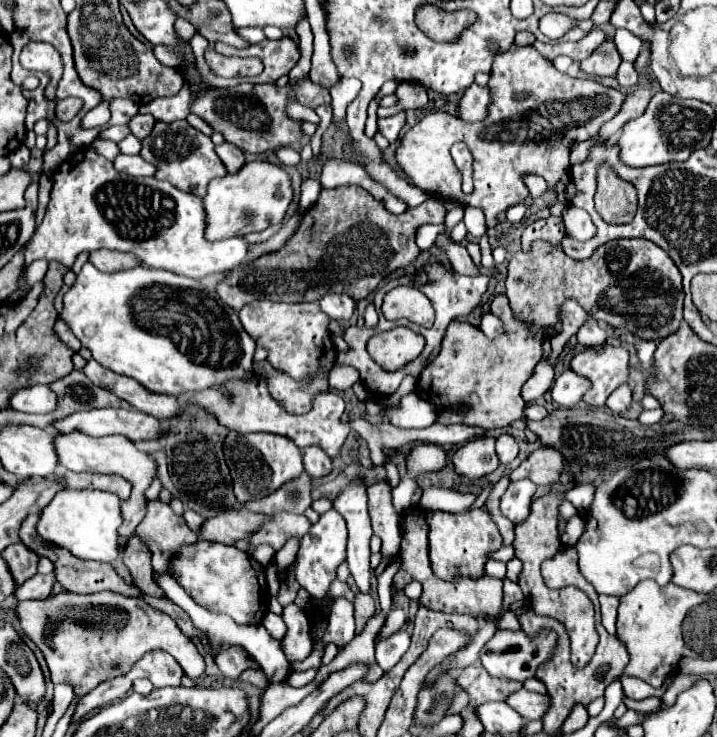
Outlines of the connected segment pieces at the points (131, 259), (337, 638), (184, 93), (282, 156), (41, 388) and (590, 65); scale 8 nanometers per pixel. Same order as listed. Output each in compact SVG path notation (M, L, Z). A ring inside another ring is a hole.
M99 249L91 253L91 263L101 271L119 271L119 269L133 269L143 265L133 253L123 251L111 251L111 249Z
M337 599L329 609L329 625L323 633L323 639L335 643L337 647L347 645L355 635L355 619L353 619L353 605L347 599Z
M185 81L179 95L157 98L151 103L140 105L139 113L151 113L157 121L185 119L189 115L189 101L191 101L191 91L187 89L187 81Z
M291 147L279 149L279 151L277 151L277 157L279 157L279 161L281 161L283 165L297 165L297 163L301 161L301 155L299 155L295 149L291 149Z
M35 385L35 389L19 389L11 397L11 407L25 413L51 413L57 409L57 393L47 385Z
M605 41L591 57L587 57L585 61L581 61L581 69L589 75L615 75L619 65L621 65L621 55L615 47L613 41ZM607 47L607 49L605 49Z

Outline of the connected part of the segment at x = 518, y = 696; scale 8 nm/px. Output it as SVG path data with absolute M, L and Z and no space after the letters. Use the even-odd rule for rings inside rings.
M519 689L515 693L511 693L507 697L507 705L513 707L521 717L525 717L527 721L533 719L541 719L543 713L547 711L549 705L549 695L539 695L539 693L531 693L527 689Z

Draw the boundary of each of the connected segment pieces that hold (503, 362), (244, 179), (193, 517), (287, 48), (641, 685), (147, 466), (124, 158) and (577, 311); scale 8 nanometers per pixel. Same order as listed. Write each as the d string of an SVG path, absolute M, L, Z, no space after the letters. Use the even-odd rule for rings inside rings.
M497 295L499 301L493 301L493 315L497 315L507 327L507 335L499 339L489 339L483 335L479 327L473 327L469 323L453 321L447 327L447 333L441 343L441 353L425 369L425 375L433 379L431 389L441 399L439 409L439 423L453 425L453 423L465 423L465 425L479 425L487 431L501 429L511 425L513 421L521 419L525 401L521 397L523 383L531 377L535 365L539 363L543 355L541 347L541 333L531 337L523 325L515 325L515 317L509 307L509 299L505 295ZM457 405L469 405L471 411L467 413L453 413L451 407Z
M249 161L237 173L213 179L203 201L207 209L207 239L231 239L281 223L293 201L293 185L289 173L279 165L269 161Z
M188 510L183 515L188 527L195 533L199 533L201 525L205 523L205 519L201 515L195 513L194 511Z
M285 37L281 41L263 41L257 45L251 45L249 49L235 49L223 43L215 43L213 49L221 55L253 55L259 57L265 65L263 73L253 77L253 83L275 83L281 75L287 75L293 65L299 61L301 53L293 39Z
M627 675L621 677L623 691L625 691L625 695L631 697L631 699L645 699L645 697L651 697L651 695L659 695L659 697L663 697L663 693L665 693L667 687L671 685L671 681L673 681L673 677L667 677L665 685L663 685L659 691L655 691L655 689L651 689L651 685L647 685L643 679L627 677Z
M69 433L69 435L57 435L55 445L59 447L59 461L61 469L69 469L75 473L105 473L105 475L121 475L133 485L131 497L127 503L123 503L123 517L125 523L121 525L121 539L127 539L135 533L139 521L147 513L147 499L145 491L155 479L157 463L145 453L139 451L127 437L123 435L111 435L111 437L87 437L85 433Z
M117 155L113 165L117 171L123 171L127 175L143 175L143 177L147 175L149 177L155 173L155 167L139 155Z
M567 301L561 305L563 309L559 311L559 333L553 337L553 355L551 355L551 363L557 361L557 355L561 353L563 345L567 343L567 339L571 335L577 333L577 329L587 321L587 313L583 311L583 307L577 301Z

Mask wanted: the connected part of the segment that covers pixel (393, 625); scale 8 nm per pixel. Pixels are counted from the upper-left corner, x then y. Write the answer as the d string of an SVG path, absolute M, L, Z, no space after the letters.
M391 609L391 613L387 615L387 621L385 621L385 625L381 627L381 631L377 633L377 641L381 641L381 639L385 639L385 637L389 637L389 635L393 635L395 631L399 631L401 627L405 625L405 613L401 611L401 609Z

